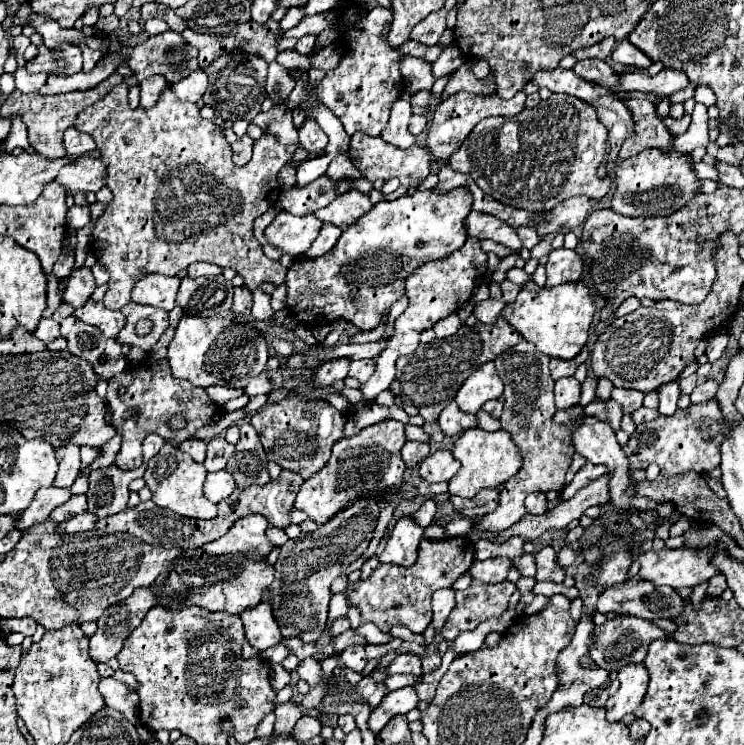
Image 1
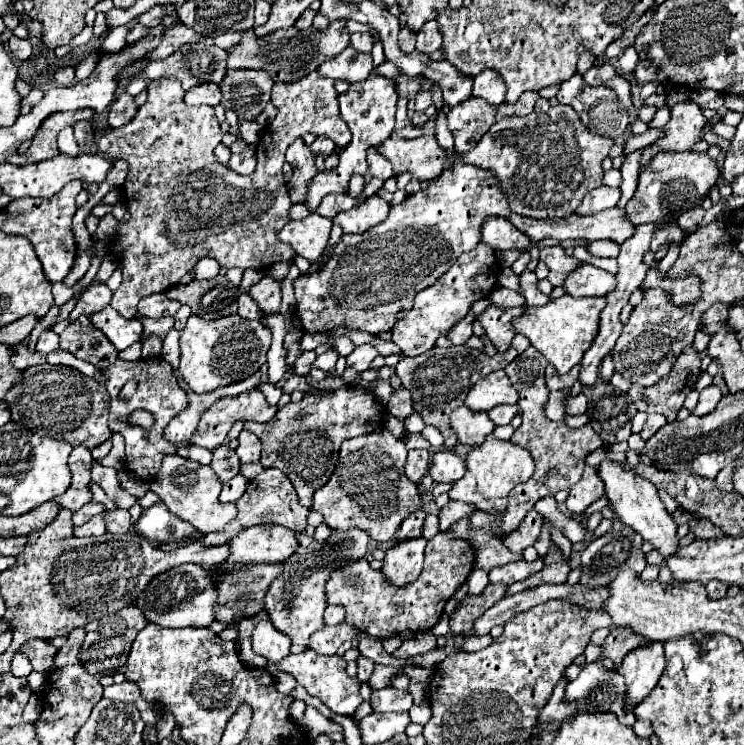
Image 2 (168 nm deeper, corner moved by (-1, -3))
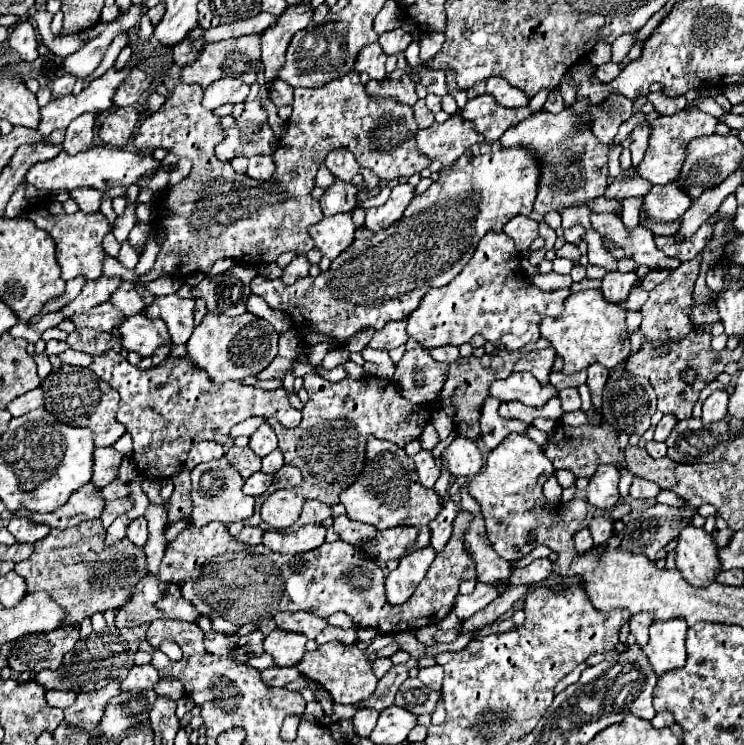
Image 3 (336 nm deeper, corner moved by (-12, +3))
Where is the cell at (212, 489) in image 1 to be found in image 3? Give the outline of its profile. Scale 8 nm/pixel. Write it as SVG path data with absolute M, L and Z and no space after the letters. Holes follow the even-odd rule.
M258 471L258 473L250 475L250 477L244 481L242 491L244 491L246 495L258 497L258 495L262 495L262 493L268 489L268 485L270 485L270 483L272 483L272 477L270 477L270 475L266 475L266 473L262 473L262 471Z

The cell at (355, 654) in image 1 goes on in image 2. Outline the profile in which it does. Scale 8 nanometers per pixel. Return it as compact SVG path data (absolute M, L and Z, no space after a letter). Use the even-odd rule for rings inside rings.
M359 657L359 659L357 659L357 665L359 665L359 671L357 671L357 679L359 679L361 683L369 681L369 677L371 677L371 673L373 673L373 667L375 667L375 663L373 663L371 659Z

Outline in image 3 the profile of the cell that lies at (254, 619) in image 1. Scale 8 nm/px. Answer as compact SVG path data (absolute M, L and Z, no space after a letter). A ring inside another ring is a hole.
M274 629L274 631L272 631L270 635L266 635L266 639L264 639L264 651L274 657L274 663L276 663L278 667L292 667L292 665L296 665L296 661L300 661L300 657L304 655L304 651L306 651L304 643L306 643L306 641L308 641L308 639L306 639L302 633L290 633L290 631L284 631L284 629Z

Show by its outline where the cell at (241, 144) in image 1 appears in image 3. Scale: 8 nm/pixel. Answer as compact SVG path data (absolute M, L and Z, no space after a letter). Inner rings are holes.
M256 155L256 157L250 157L250 163L248 163L248 171L246 175L252 177L252 179L260 179L260 181L266 181L268 177L274 175L274 161L270 155Z

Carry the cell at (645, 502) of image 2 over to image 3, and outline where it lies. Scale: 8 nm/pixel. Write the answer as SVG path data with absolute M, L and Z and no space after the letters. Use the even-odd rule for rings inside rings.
M690 523L676 535L676 567L692 585L708 585L720 571L712 537Z

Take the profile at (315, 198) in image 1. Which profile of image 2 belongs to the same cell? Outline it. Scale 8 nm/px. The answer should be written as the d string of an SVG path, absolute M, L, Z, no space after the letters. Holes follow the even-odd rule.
M371 75L367 81L361 83L351 83L349 91L339 95L339 107L341 107L341 117L345 119L345 123L349 125L351 133L353 133L353 141L339 153L339 167L335 171L325 171L319 173L311 185L309 185L309 193L307 193L307 207L311 211L315 211L321 203L321 199L327 193L345 193L349 179L359 173L363 175L367 181L371 181L369 177L369 167L365 161L365 151L371 145L379 145L385 139L391 137L393 133L393 125L395 125L395 109L397 109L397 91L395 91L395 81L381 77L381 75Z

